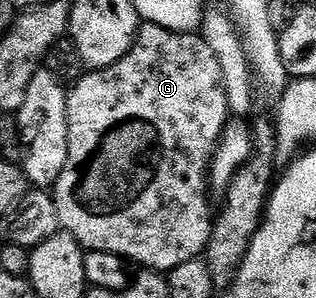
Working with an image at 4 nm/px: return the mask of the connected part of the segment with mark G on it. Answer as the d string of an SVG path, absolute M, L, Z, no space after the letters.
M144 22L139 28L139 34L135 36L134 45L129 49L129 53L125 53L125 57L121 57L121 61L100 71L88 70L67 91L69 149L65 169L61 169L61 177L53 188L60 228L66 234L72 235L79 242L79 246L87 251L117 253L122 259L130 259L132 264L140 268L160 273L169 273L177 269L177 265L185 265L185 261L200 258L210 244L213 224L213 209L211 211L211 203L207 200L207 191L209 192L207 178L215 150L219 148L219 140L223 138L223 130L226 129L228 122L227 90L221 61L217 61L217 53L213 53L213 49L202 34L170 31L156 23Z

